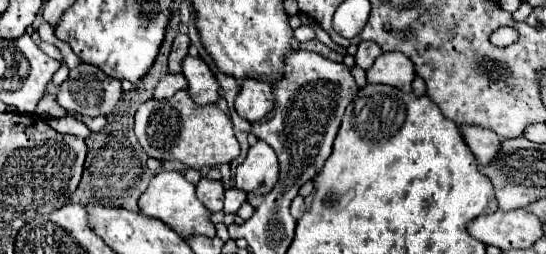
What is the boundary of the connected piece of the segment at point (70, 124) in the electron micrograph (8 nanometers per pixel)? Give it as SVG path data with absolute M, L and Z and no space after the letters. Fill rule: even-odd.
M70 115L58 119L45 119L48 125L61 134L71 134L83 139L90 136L91 131L82 122L77 121Z

